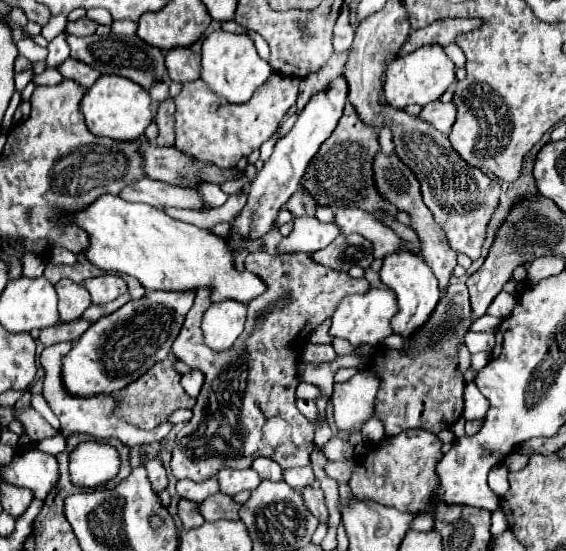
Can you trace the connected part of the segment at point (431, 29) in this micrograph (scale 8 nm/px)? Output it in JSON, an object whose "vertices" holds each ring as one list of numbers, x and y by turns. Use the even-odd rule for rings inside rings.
{"vertices":[[439,20,439,22,433,22,427,28,413,30,397,54,405,56,405,54,409,54,421,46,429,46,429,44,447,46,449,42,455,40,457,34,469,32,475,26,479,26,479,20]]}

